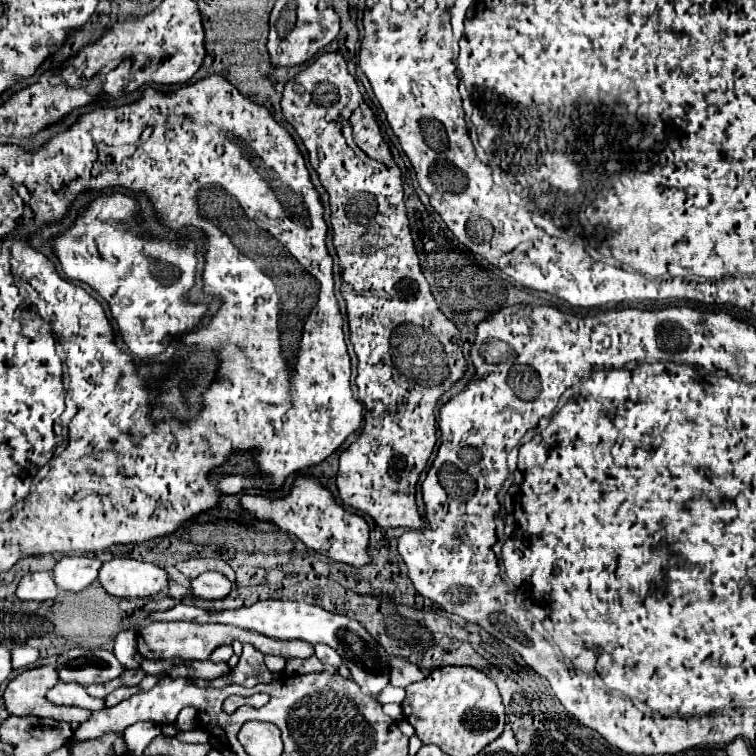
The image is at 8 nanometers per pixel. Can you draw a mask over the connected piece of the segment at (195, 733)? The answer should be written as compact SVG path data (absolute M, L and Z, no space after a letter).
M193 729L176 734L176 738L182 742L205 744L209 742L209 734L204 730Z

